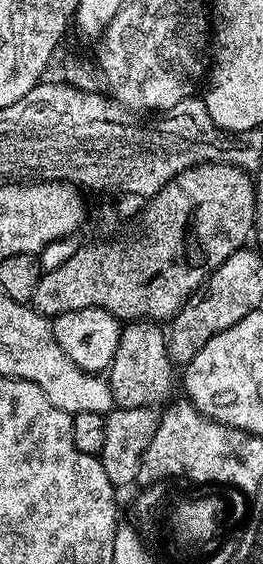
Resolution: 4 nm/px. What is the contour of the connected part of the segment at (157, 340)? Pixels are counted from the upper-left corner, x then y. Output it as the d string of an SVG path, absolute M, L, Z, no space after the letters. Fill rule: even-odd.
M155 321L128 322L121 330L113 362L107 370L114 406L119 409L164 406L173 389L173 368L174 362L167 352L166 330Z

